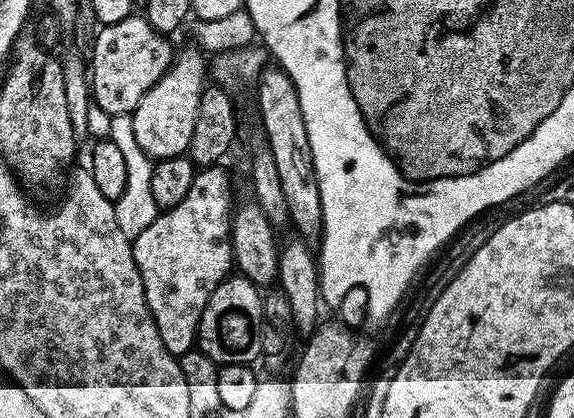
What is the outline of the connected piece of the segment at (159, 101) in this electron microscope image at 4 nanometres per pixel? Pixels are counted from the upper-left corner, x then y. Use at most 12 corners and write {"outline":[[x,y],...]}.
{"outline":[[204,51],[177,62],[132,111],[153,161],[187,152],[206,86]]}

